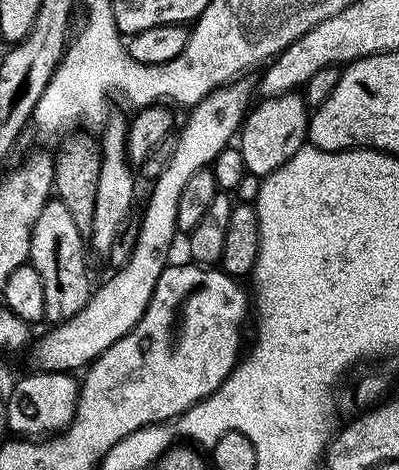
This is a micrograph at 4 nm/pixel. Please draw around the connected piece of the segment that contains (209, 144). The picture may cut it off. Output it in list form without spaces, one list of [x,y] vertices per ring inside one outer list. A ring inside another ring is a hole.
[[[233,80],[227,86],[218,87],[187,111],[188,119],[185,120],[180,135],[178,130],[174,138],[174,156],[170,156],[170,164],[166,164],[164,171],[151,183],[152,195],[144,206],[144,215],[138,218],[140,231],[131,260],[115,271],[111,275],[113,278],[106,279],[104,286],[97,285],[93,289],[82,312],[78,312],[70,320],[55,323],[49,334],[41,336],[40,343],[38,338],[31,347],[30,354],[40,361],[40,370],[76,372],[76,369],[79,371],[87,368],[99,354],[122,340],[122,336],[126,336],[136,327],[138,320],[142,320],[146,308],[152,302],[158,276],[162,276],[165,266],[169,265],[168,253],[172,250],[172,241],[178,238],[176,217],[182,188],[194,172],[205,169],[215,160],[218,152],[225,150],[237,137],[249,109],[248,97],[252,90],[254,94],[254,86],[253,83],[251,86],[244,81],[248,80]]]

